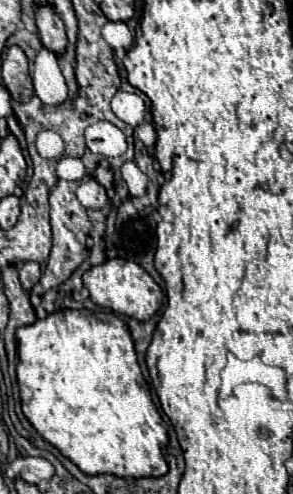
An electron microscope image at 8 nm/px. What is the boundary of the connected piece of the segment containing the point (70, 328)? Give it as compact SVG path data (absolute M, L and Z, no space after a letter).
M86 308L82 310L60 310L44 320L36 320L34 324L28 324L24 328L16 330L16 340L18 340L18 384L20 384L20 398L22 398L22 412L30 420L30 424L36 428L36 432L54 444L66 458L70 458L84 474L114 474L122 478L142 478L142 476L164 476L168 472L168 464L162 460L162 448L168 442L168 430L166 422L158 414L158 408L154 406L150 398L150 388L140 372L136 352L134 352L134 340L130 336L128 326L112 312L90 312Z

